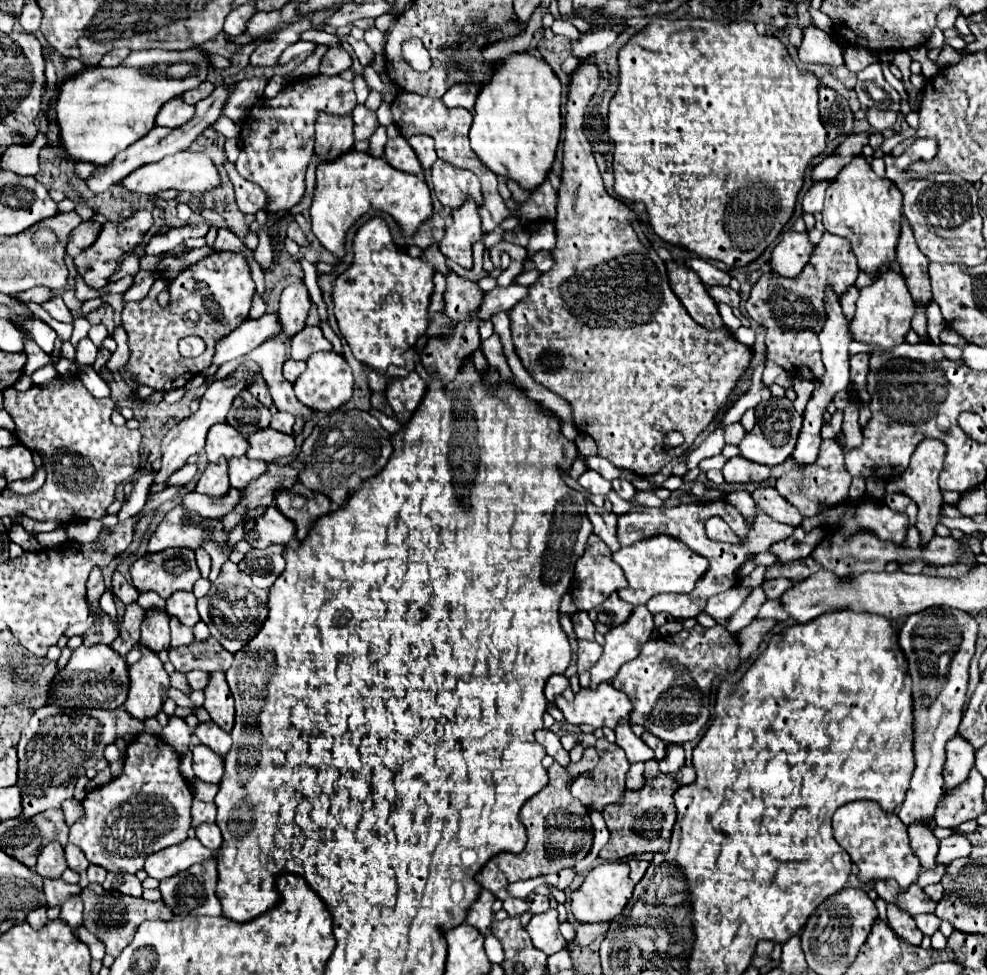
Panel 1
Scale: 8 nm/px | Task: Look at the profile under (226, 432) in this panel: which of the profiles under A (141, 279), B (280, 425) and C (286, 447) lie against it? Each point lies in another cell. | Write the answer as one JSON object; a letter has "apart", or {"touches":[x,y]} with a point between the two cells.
{"A":"apart","B":"apart","C":{"touches":[249,446]}}

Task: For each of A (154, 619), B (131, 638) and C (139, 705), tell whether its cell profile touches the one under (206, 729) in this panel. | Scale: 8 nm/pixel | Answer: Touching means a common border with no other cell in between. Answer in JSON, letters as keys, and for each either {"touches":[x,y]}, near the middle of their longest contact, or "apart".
{"A":"apart","B":"apart","C":"apart"}

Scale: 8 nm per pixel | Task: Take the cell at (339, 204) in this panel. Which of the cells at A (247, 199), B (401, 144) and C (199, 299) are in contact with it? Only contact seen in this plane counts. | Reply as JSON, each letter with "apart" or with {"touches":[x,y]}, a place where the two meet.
{"A":"apart","B":{"touches":[399,170]},"C":"apart"}

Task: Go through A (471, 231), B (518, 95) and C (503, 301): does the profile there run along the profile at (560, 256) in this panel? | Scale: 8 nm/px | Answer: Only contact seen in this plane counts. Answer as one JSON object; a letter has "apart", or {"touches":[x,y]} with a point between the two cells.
{"A":"apart","B":{"touches":[562,129]},"C":{"touches":[519,300]}}

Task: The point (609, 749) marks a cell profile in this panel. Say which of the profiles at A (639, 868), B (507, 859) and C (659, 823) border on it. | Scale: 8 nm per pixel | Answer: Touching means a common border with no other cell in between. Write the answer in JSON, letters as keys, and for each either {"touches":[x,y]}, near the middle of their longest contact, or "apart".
{"A":"apart","B":{"touches":[577,798]},"C":{"touches":[615,803]}}

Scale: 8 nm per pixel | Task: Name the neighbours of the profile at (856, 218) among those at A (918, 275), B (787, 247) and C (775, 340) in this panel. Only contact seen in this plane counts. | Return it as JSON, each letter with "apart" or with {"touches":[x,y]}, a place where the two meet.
{"A":{"touches":[897,241]},"B":"apart","C":{"touches":[850,251]}}

